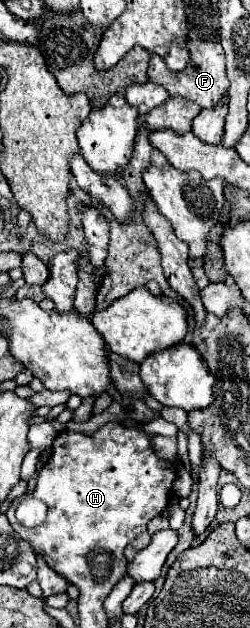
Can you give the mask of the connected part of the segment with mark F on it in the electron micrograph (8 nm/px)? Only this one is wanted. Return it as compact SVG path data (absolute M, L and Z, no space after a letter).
M188 37L188 67L184 67L184 71L170 71L160 57L152 55L148 65L148 77L150 81L166 87L166 91L172 97L190 99L198 103L202 109L216 107L216 103L228 93L228 77L222 45L218 41L204 41L200 37Z

